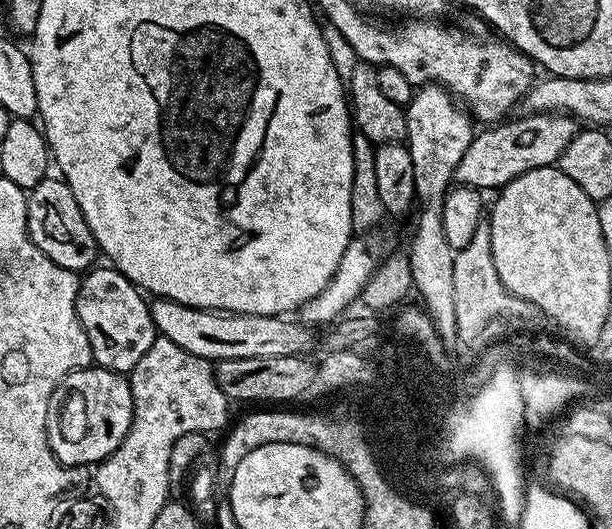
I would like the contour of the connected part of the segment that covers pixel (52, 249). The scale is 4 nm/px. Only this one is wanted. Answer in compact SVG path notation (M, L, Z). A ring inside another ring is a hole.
M44 178L27 192L28 235L54 265L77 273L87 272L97 262L96 239L90 233L90 225L86 225L86 217L82 217L82 209L78 209L78 201L74 201L74 193L70 193L70 185L63 178L52 178Z

